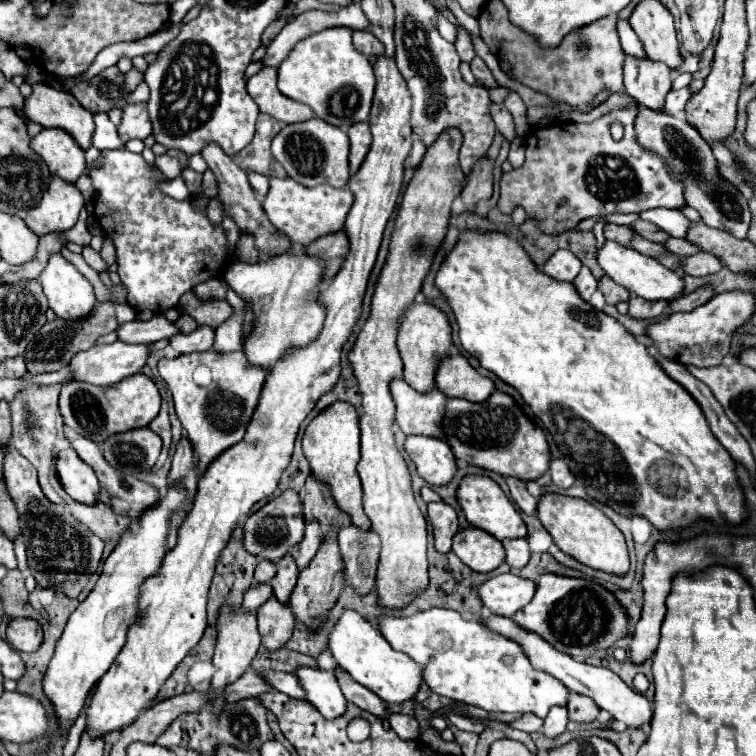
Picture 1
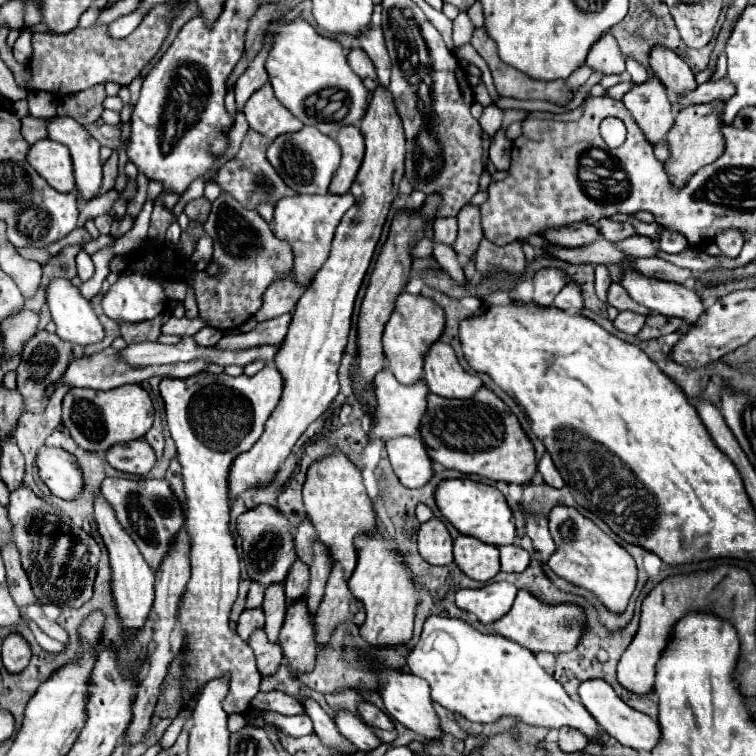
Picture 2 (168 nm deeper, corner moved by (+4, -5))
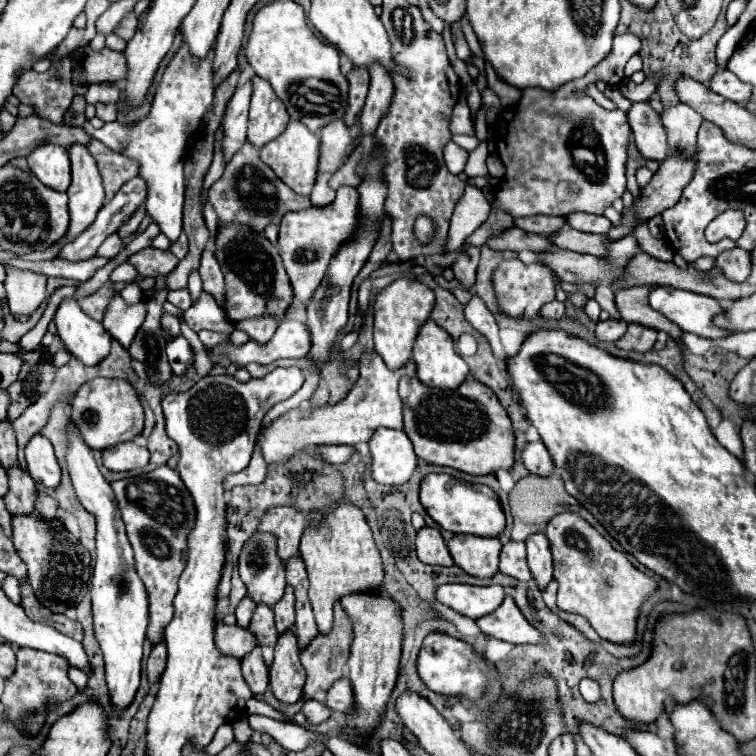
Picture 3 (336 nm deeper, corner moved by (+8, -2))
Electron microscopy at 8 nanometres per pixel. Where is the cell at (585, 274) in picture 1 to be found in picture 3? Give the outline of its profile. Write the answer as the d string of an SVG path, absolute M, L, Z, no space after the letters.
M554 299L548 305L544 305L544 309L540 311L540 315L548 317L548 319L560 319L560 317L564 317L564 311L566 311L564 303L560 303L560 301Z

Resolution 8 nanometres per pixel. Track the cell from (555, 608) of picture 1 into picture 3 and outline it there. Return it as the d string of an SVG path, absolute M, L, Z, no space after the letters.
M504 597L502 605L494 613L480 617L476 623L482 629L482 633L500 641L508 641L508 643L544 641L544 635L524 619L512 597Z

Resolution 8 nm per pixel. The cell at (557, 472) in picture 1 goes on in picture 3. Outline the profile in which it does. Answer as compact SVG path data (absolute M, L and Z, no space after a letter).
M542 441L528 443L522 453L522 461L530 473L540 475L540 477L548 477L554 471L554 463Z

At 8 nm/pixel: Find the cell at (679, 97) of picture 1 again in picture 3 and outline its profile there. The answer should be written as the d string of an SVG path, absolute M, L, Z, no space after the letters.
M718 71L708 81L708 89L718 93L718 95L722 95L724 99L730 99L730 101L736 101L736 103L746 103L748 101L748 93L750 93L752 87L748 83L740 81L730 71Z

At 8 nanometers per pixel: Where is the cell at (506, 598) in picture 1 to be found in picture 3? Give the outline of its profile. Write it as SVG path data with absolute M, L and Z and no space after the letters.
M460 583L440 585L436 591L436 599L442 605L452 607L466 617L480 619L498 609L498 605L504 599L504 589L502 585L490 585L490 587L474 587Z

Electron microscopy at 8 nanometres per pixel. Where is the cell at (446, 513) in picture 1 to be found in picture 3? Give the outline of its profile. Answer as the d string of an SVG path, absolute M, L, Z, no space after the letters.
M422 527L418 531L416 553L418 553L418 559L428 565L444 565L444 567L454 565L440 531L432 529L432 527Z

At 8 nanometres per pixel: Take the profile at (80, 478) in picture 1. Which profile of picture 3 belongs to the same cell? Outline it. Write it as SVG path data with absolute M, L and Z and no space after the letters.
M36 435L26 445L26 461L28 461L28 473L36 483L42 483L44 487L58 487L62 481L62 469L58 465L58 459L54 455L52 443Z

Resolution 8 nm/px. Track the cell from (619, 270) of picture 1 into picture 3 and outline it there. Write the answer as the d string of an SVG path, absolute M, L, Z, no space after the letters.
M656 285L650 289L648 303L652 309L676 323L682 331L690 331L710 339L720 339L728 335L728 331L714 327L712 317L722 313L722 307L716 299L708 295Z

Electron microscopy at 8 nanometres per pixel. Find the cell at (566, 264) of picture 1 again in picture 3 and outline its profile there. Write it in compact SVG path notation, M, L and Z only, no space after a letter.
M518 259L512 261L504 261L492 275L492 283L498 295L498 303L500 309L510 315L510 317L526 317L532 319L538 315L538 311L542 309L544 303L554 299L554 279L552 279L552 271L546 265L524 265Z

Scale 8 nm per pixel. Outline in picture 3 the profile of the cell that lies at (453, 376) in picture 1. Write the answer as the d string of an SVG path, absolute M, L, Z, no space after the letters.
M432 319L422 325L412 359L416 363L418 379L426 387L458 389L470 375L468 365L454 351L454 339Z

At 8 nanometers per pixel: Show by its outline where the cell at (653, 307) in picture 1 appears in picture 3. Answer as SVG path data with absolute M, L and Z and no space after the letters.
M606 319L598 321L596 325L596 337L600 341L618 341L628 329L628 323L622 319Z

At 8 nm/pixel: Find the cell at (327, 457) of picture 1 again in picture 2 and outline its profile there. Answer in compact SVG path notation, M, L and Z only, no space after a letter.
M340 452L330 454L310 466L302 494L304 494L306 516L312 520L320 542L328 548L332 564L342 564L344 576L350 578L358 560L354 538L376 530L372 500L366 494L366 488L362 484L360 468L356 468Z

